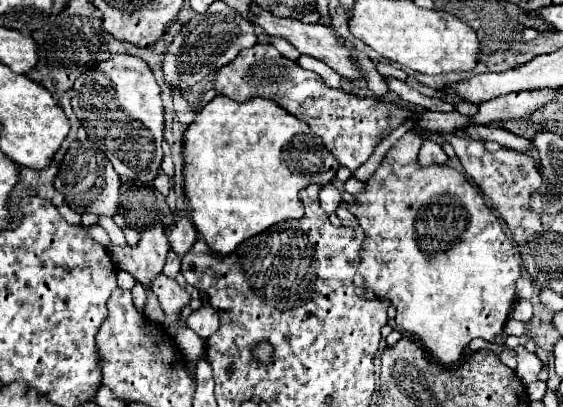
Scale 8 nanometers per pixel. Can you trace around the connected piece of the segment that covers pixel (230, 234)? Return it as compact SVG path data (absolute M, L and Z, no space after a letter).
M216 96L212 102L208 102L206 106L202 106L202 110L196 114L196 120L188 126L186 138L184 138L184 194L190 200L192 212L190 212L190 220L194 222L198 236L202 236L204 240L208 240L208 246L212 246L214 252L218 254L230 254L240 242L244 242L246 238L264 232L266 228L270 228L276 222L288 220L288 218L302 218L304 216L304 206L298 198L298 192L304 190L310 184L328 184L332 182L332 178L336 176L338 170L338 162L336 158L330 154L330 150L324 146L322 138L312 134L312 130L308 128L306 122L298 120L296 116L292 116L290 112L286 112L282 106L278 106L274 100L264 100L264 98L250 98L248 102L234 102L226 96Z

